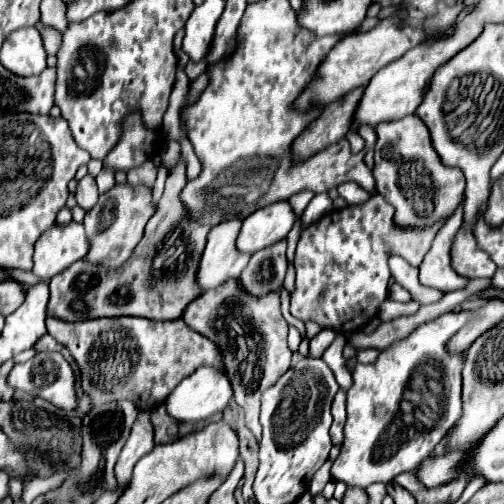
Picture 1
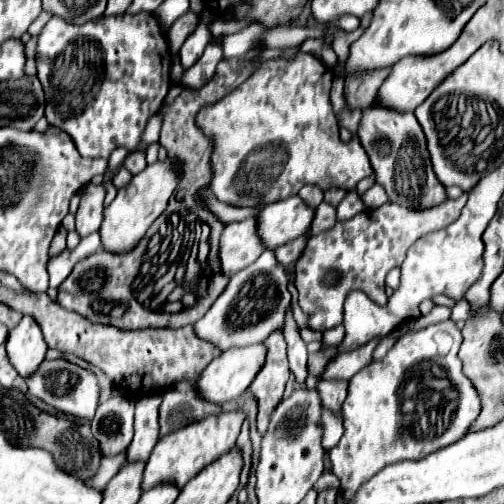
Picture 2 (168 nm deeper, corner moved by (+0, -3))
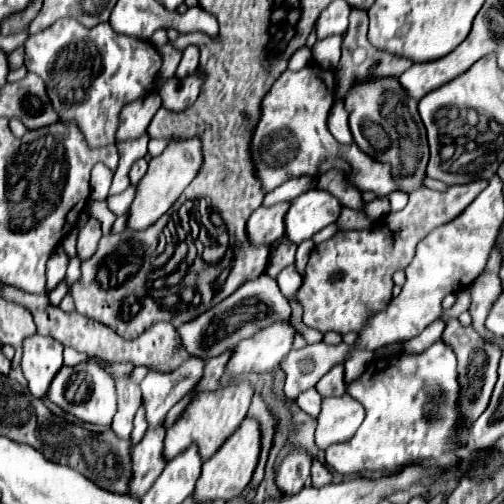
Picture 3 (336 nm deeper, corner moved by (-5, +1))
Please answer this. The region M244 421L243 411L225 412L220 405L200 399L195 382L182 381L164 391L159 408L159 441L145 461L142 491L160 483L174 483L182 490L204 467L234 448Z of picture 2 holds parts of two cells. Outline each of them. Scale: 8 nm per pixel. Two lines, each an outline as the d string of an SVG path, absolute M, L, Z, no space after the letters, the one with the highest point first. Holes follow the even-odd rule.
M182 381L162 394L159 408L159 438L171 435L177 429L208 416L218 416L223 411L220 405L200 399L195 382Z
M243 411L225 412L218 416L208 416L205 419L177 429L171 435L159 438L150 457L145 461L141 488L143 492L153 489L160 483L174 483L182 487L196 477L204 467L211 465L224 454L228 454L236 445L238 434L245 421Z

